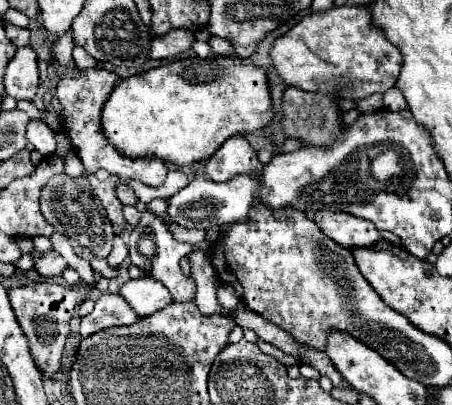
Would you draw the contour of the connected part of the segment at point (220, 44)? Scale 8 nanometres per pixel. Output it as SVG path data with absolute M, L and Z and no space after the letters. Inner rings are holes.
M213 37L209 45L213 47L213 51L215 51L217 55L233 55L233 45L231 45L231 41L229 41L229 39Z

